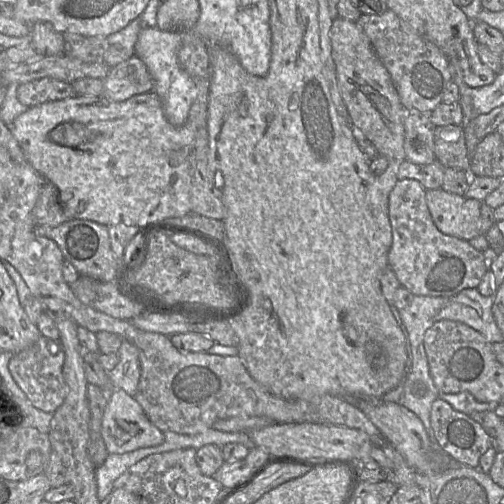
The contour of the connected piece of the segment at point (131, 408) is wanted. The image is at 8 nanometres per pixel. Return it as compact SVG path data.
M111 388L108 392L108 403L105 408L101 435L109 454L123 454L140 448L160 445L164 434L145 415L136 399L123 389Z

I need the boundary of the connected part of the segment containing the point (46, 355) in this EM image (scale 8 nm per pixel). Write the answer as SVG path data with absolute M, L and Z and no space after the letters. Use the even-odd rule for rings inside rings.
M40 336L33 345L14 353L9 361L8 369L34 407L43 412L53 413L63 403L68 393L68 387L63 376L65 352L59 345L59 341L53 341L59 349L56 354L52 354L49 341L50 339Z

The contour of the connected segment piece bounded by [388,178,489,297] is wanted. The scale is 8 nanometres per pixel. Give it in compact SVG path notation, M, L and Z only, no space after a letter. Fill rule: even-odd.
M398 179L392 191L389 194L388 202L389 220L392 228L392 245L388 253L388 266L393 270L401 286L408 289L413 295L420 296L434 296L434 297L450 297L458 294L460 291L469 288L477 288L483 276L489 270L489 263L487 262L483 252L476 250L468 241L459 239L457 237L443 234L438 230L434 224L430 211L426 203L426 190L415 179Z

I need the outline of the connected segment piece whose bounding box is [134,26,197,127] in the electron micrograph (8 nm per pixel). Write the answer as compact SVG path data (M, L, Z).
M142 27L134 46L134 54L146 65L153 80L153 91L159 97L167 121L175 127L183 126L189 109L197 97L195 82L184 72L178 62L178 50L182 43L181 32L162 31L155 27Z

